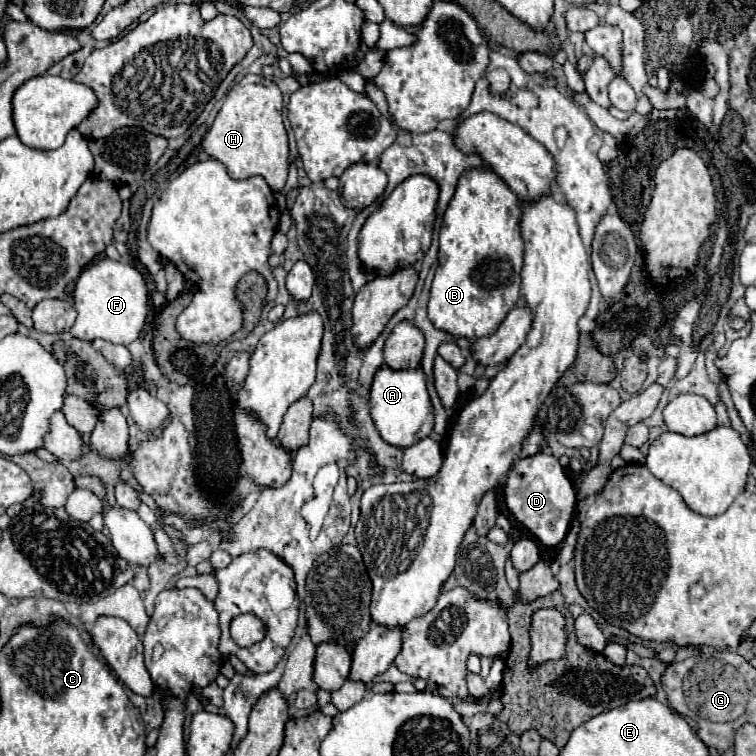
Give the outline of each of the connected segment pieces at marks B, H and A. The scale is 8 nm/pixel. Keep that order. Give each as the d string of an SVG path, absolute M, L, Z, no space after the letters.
M469 169L461 175L453 201L449 203L439 247L439 267L433 279L429 297L429 319L439 331L447 331L453 337L479 339L493 335L509 309L513 309L521 297L521 269L523 269L523 239L519 233L519 197L489 169Z
M245 75L237 85L233 85L233 89L227 93L221 111L217 113L213 125L209 127L205 139L201 141L201 145L205 143L205 153L211 159L217 159L225 165L227 173L241 181L247 177L255 177L261 175L269 187L273 191L281 191L285 187L287 181L287 171L289 171L289 147L287 147L287 131L283 127L283 99L281 99L281 91L273 81L267 81L265 77L259 75Z
M381 365L375 371L371 383L371 397L369 409L377 431L381 433L383 441L395 447L409 447L417 443L421 437L431 435L433 431L433 405L427 393L427 377L421 367L395 371L387 365Z

